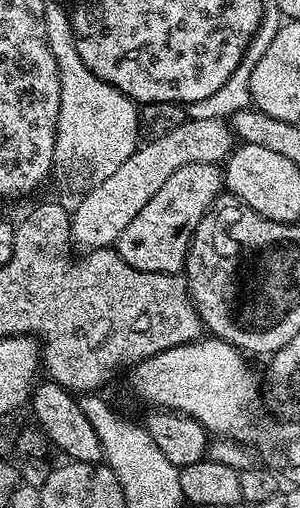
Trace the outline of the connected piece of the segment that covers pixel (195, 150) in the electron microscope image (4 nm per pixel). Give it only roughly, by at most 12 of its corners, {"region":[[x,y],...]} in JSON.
{"region":[[189,118],[85,191],[82,250],[111,247],[175,170],[221,163],[225,119]]}

